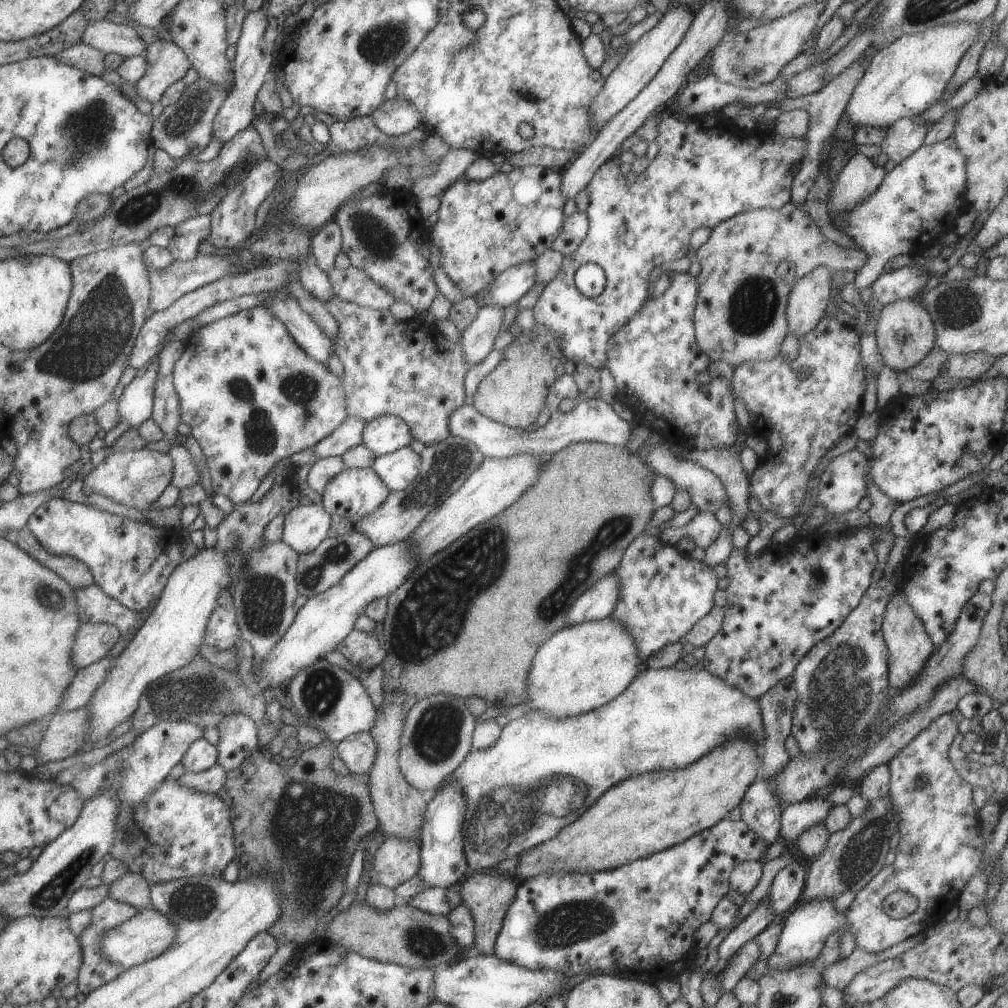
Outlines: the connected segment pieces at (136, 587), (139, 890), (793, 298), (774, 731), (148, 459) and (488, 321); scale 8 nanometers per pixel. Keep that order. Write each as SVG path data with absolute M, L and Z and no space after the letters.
M61 496L38 506L27 519L26 527L49 554L80 560L107 596L138 613L158 599L167 577L182 561L185 537L179 527L159 528L149 521L135 521L132 515L114 515L88 503L66 501Z
M124 872L108 884L107 897L137 909L137 913L151 908L148 882L138 874Z
M816 266L791 287L784 313L788 332L797 339L815 328L826 314L832 273L826 266Z
M792 675L786 676L757 699L765 733L763 741L765 778L780 773L790 759L783 742L790 734L793 707L796 704L796 692L792 682Z
M145 448L132 451L113 451L85 476L81 491L85 496L91 493L101 494L113 502L125 504L132 511L140 511L155 501L167 488L172 477L172 470L173 463L169 453Z
M483 305L478 307L478 311L471 323L460 332L460 343L464 350L464 359L469 367L480 363L492 349L493 339L497 336L499 328L501 328L501 320L503 320L503 310L499 305Z

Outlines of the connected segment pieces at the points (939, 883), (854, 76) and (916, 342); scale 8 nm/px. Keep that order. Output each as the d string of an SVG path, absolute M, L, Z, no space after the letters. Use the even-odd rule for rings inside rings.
M943 713L934 718L903 746L895 757L891 757L886 762L890 770L888 790L890 811L898 822L895 834L898 847L895 850L895 858L892 864L884 865L861 890L855 893L853 900L844 910L846 928L854 936L855 946L866 953L877 954L906 938L925 932L929 927L936 926L943 920L943 915L955 905L957 894L965 888L967 881L977 875L984 866L982 861L984 849L992 833L986 838L979 833L981 822L974 822L975 812L970 796L971 785L957 774L947 757L951 739L955 734L959 734L957 724L951 720L949 713ZM893 891L905 891L915 895L917 900L915 912L902 919L889 918L883 912L882 900Z
M874 48L874 52L863 52L857 59L853 60L847 68L841 70L837 76L830 79L827 84L823 85L816 93L811 93L810 95L803 95L802 97L797 97L793 99L791 106L795 106L795 109L803 109L808 112L809 124L807 132L804 137L807 139L808 148L806 155L799 164L799 172L801 176L797 176L797 184L803 186L805 182L813 182L818 175L819 164L820 164L820 152L823 141L831 134L833 134L835 127L837 126L838 120L840 119L841 113L846 107L847 101L850 99L855 86L861 80L864 75L864 70L867 68L871 57L875 54L876 50L879 48Z
M899 299L884 304L876 318L876 343L882 364L903 374L914 367L934 347L935 325L919 299Z

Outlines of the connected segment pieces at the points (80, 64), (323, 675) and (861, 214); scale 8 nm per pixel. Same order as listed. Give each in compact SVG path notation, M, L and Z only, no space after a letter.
M83 42L58 52L54 57L95 76L101 76L104 72L109 71L106 70L104 63L104 53Z
M324 658L302 668L286 687L292 712L303 723L316 728L322 738L327 738L333 744L349 735L368 732L373 726L376 710L361 682L339 666L325 661Z
M949 136L939 143L929 146L922 145L905 160L896 164L891 171L887 171L881 178L879 186L866 196L861 202L854 204L850 209L835 213L834 218L840 221L838 228L845 233L855 247L861 249L868 258L865 268L869 274L869 284L877 280L883 264L899 254L917 254L926 252L937 243L937 238L949 230L955 228L955 218L958 218L965 210L965 183L966 172L964 169L965 157L954 143L953 136Z

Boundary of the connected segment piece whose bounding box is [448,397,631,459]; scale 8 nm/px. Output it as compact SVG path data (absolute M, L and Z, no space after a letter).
M599 398L583 399L570 411L561 412L558 407L553 408L548 421L543 427L530 427L527 429L514 429L504 424L492 421L490 418L477 412L471 405L461 404L448 418L448 427L451 435L473 443L484 457L502 459L515 455L534 455L535 457L552 455L559 452L569 443L595 441L611 446L624 446L629 439L630 423L621 419Z

